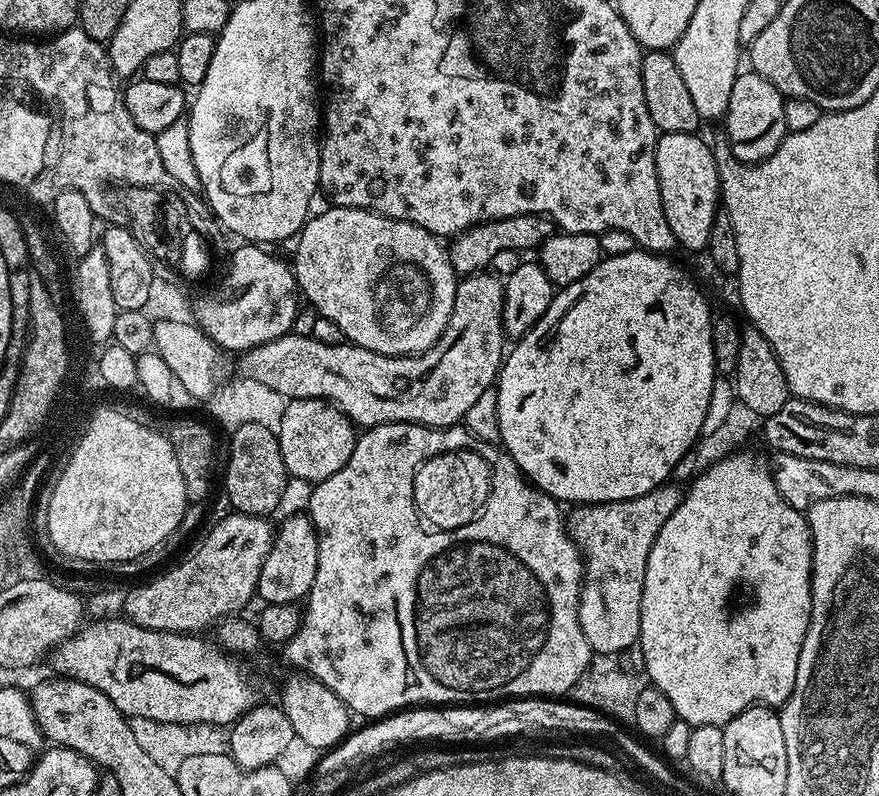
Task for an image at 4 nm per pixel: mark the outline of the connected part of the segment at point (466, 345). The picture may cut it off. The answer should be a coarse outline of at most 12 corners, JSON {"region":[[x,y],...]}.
{"region":[[474,272],[433,348],[289,334],[239,357],[361,429],[459,425],[506,355],[504,280]]}

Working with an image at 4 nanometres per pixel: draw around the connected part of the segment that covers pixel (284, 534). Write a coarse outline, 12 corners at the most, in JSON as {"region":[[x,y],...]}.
{"region":[[307,514],[275,529],[260,571],[264,604],[296,604],[318,570]]}

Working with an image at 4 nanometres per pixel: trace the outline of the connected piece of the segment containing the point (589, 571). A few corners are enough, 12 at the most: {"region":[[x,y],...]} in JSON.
{"region":[[665,482],[567,513],[593,653],[639,641],[646,562],[678,510]]}

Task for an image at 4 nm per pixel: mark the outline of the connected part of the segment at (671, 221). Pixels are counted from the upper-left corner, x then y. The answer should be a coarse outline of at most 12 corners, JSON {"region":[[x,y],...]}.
{"region":[[661,132],[656,173],[666,222],[703,253],[721,207],[712,145]]}

